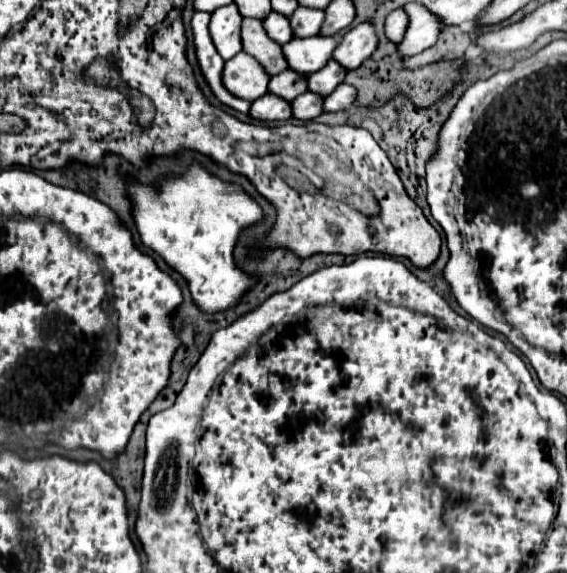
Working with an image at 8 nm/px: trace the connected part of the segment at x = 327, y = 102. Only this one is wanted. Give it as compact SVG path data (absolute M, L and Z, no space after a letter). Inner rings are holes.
M341 83L329 97L323 99L323 111L343 111L349 105L353 105L355 97L357 97L357 89L353 89L347 83Z

